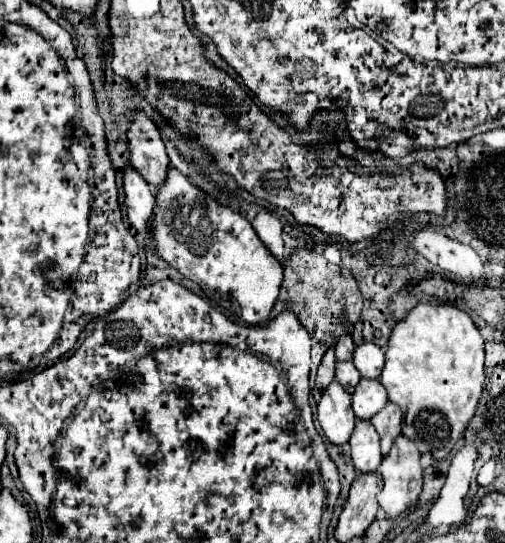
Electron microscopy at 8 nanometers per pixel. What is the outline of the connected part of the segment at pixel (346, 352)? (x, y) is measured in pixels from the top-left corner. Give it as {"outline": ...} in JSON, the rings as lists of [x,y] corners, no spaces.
{"outline":[[[345,333],[345,335],[341,335],[341,337],[337,339],[335,355],[337,355],[337,359],[339,359],[339,361],[349,361],[349,359],[353,357],[353,349],[355,349],[355,343],[353,343],[351,335],[349,335],[349,333]]]}

